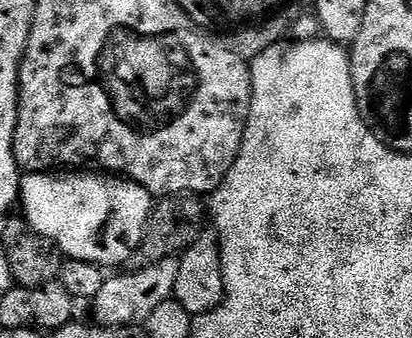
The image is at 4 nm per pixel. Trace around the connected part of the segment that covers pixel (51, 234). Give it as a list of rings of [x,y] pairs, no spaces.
[[[25,173],[19,179],[19,211],[30,229],[48,239],[62,256],[95,263],[102,269],[117,267],[136,256],[141,248],[154,196],[137,183],[105,173]]]

